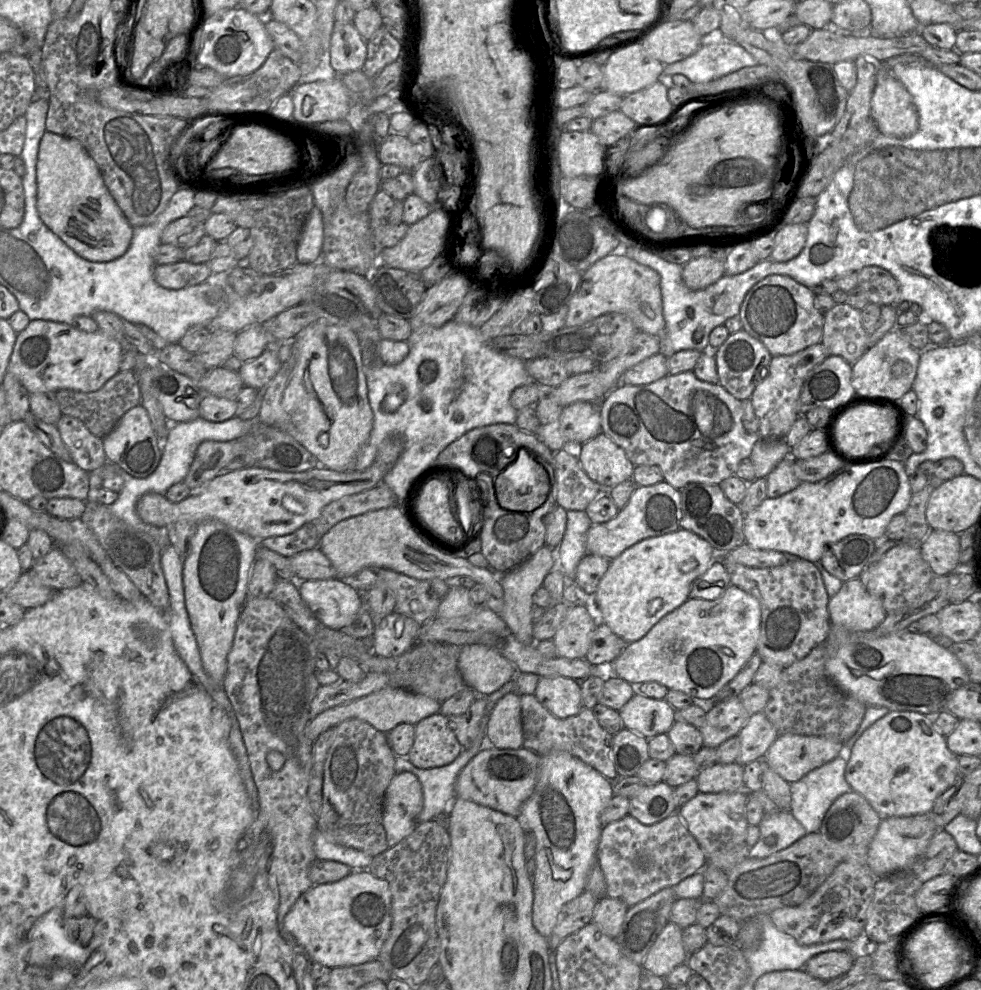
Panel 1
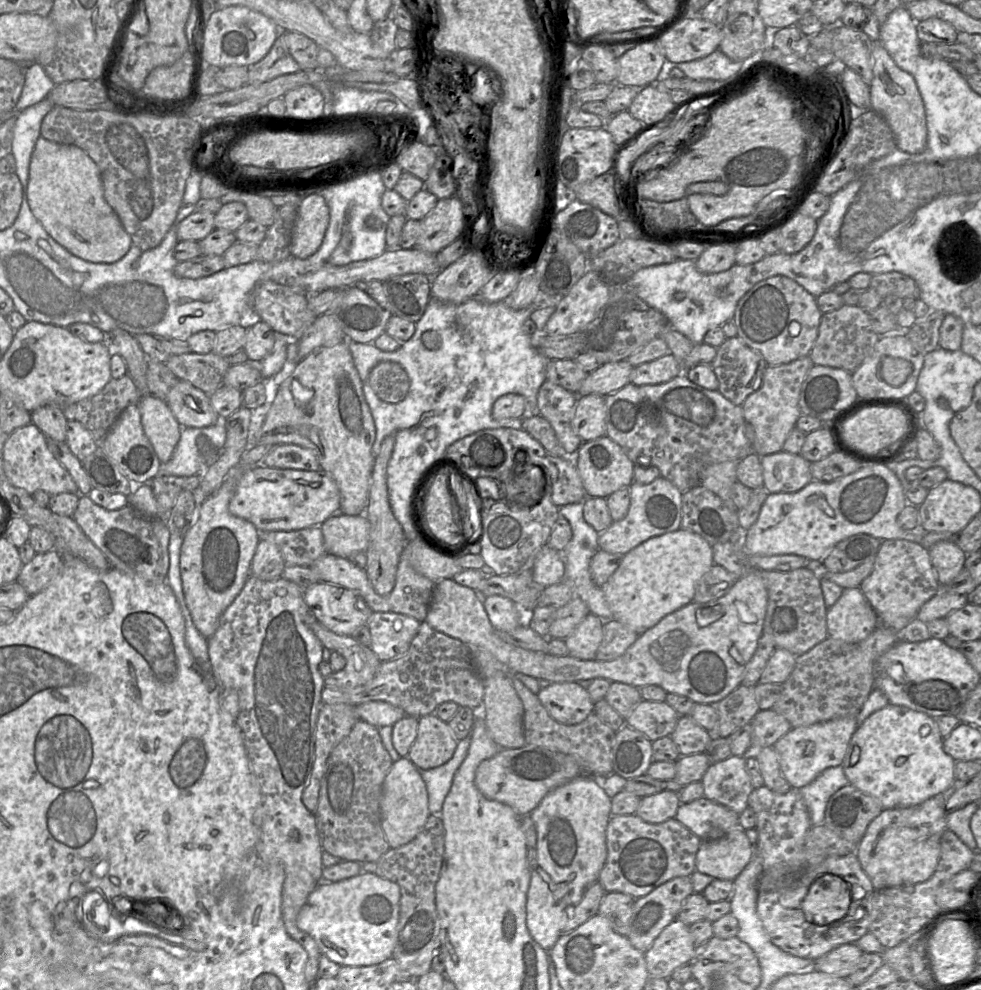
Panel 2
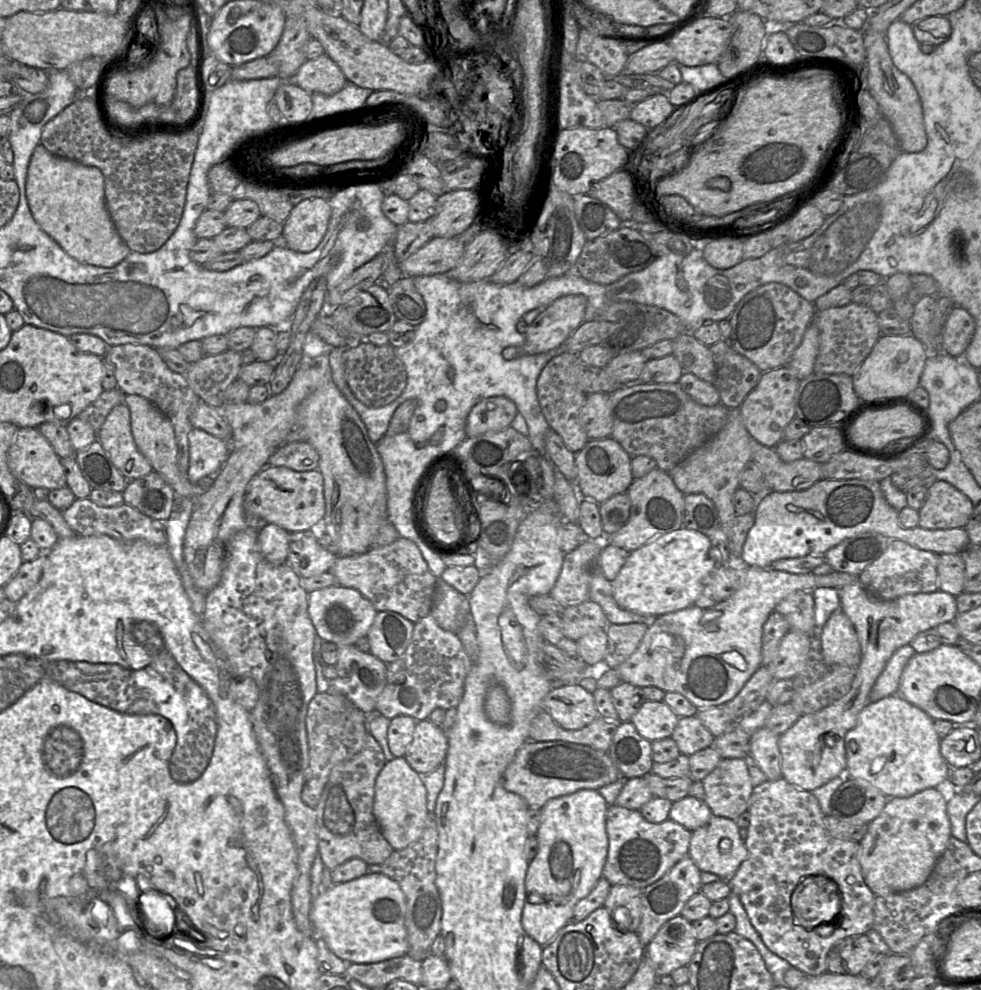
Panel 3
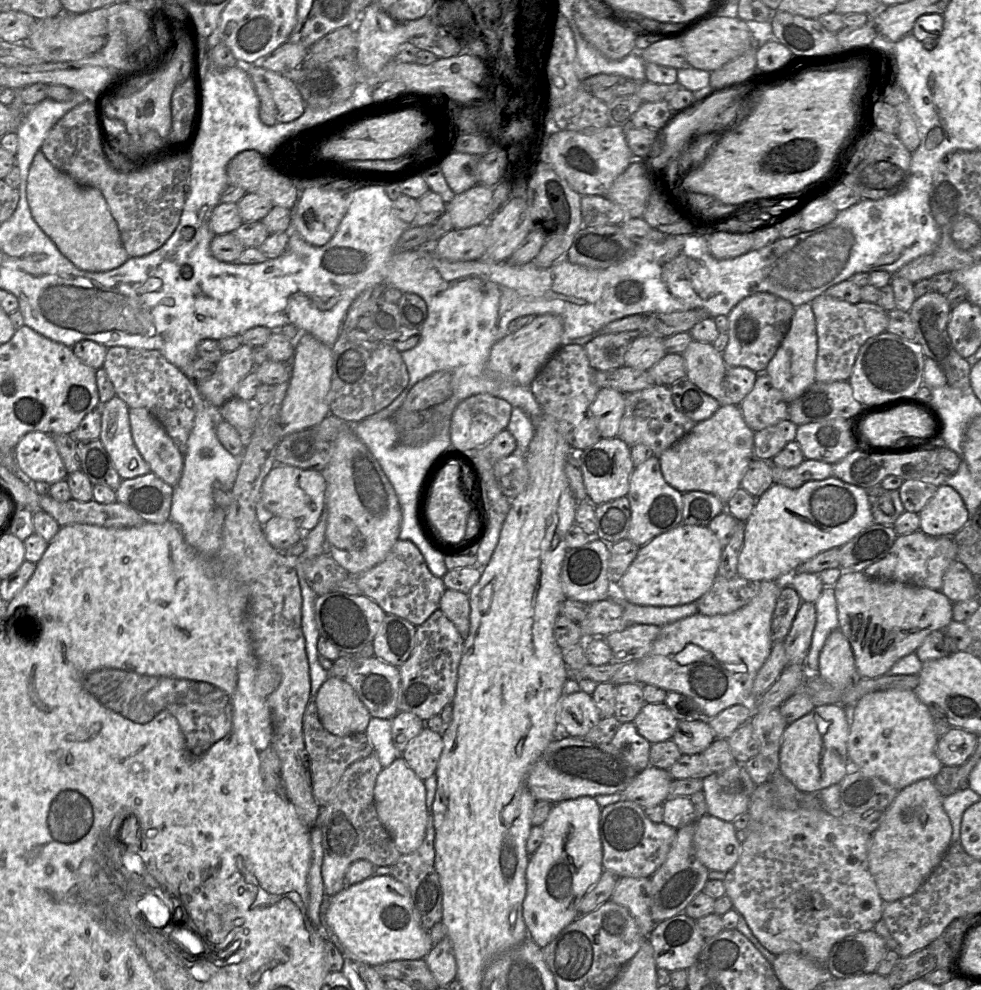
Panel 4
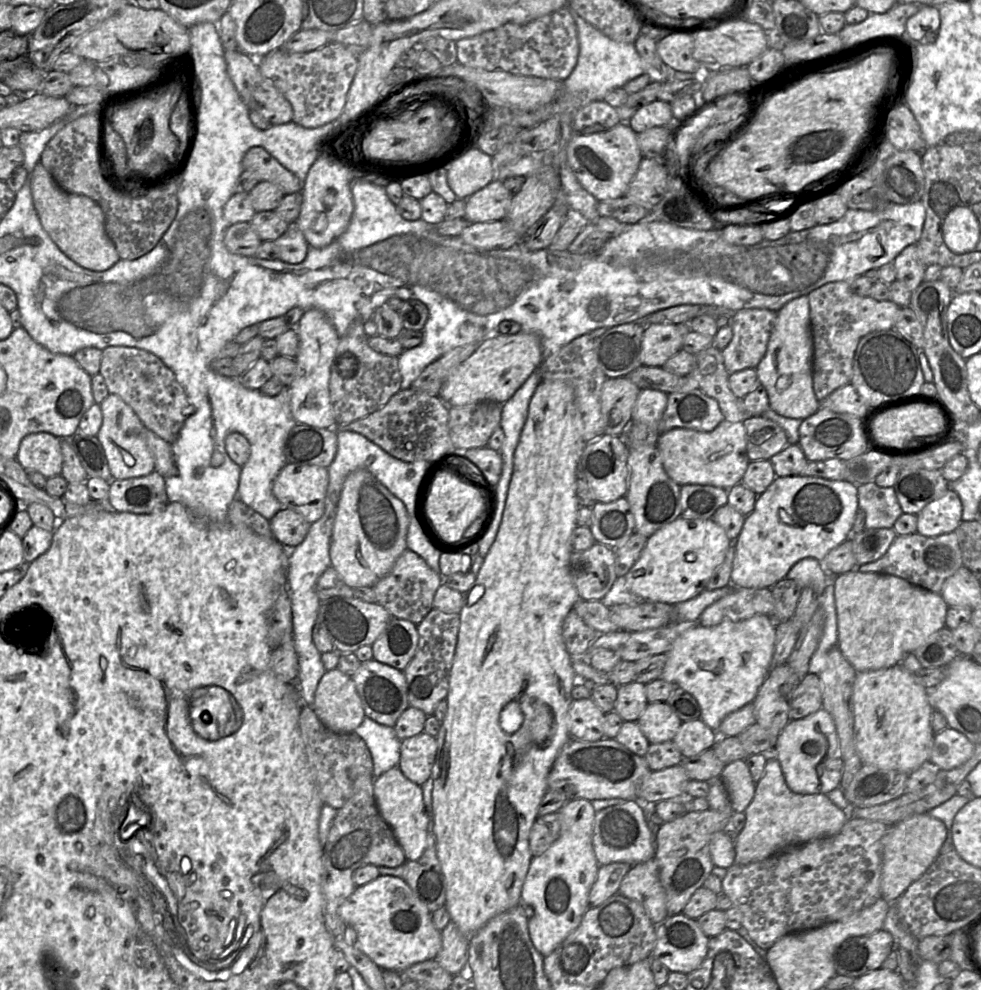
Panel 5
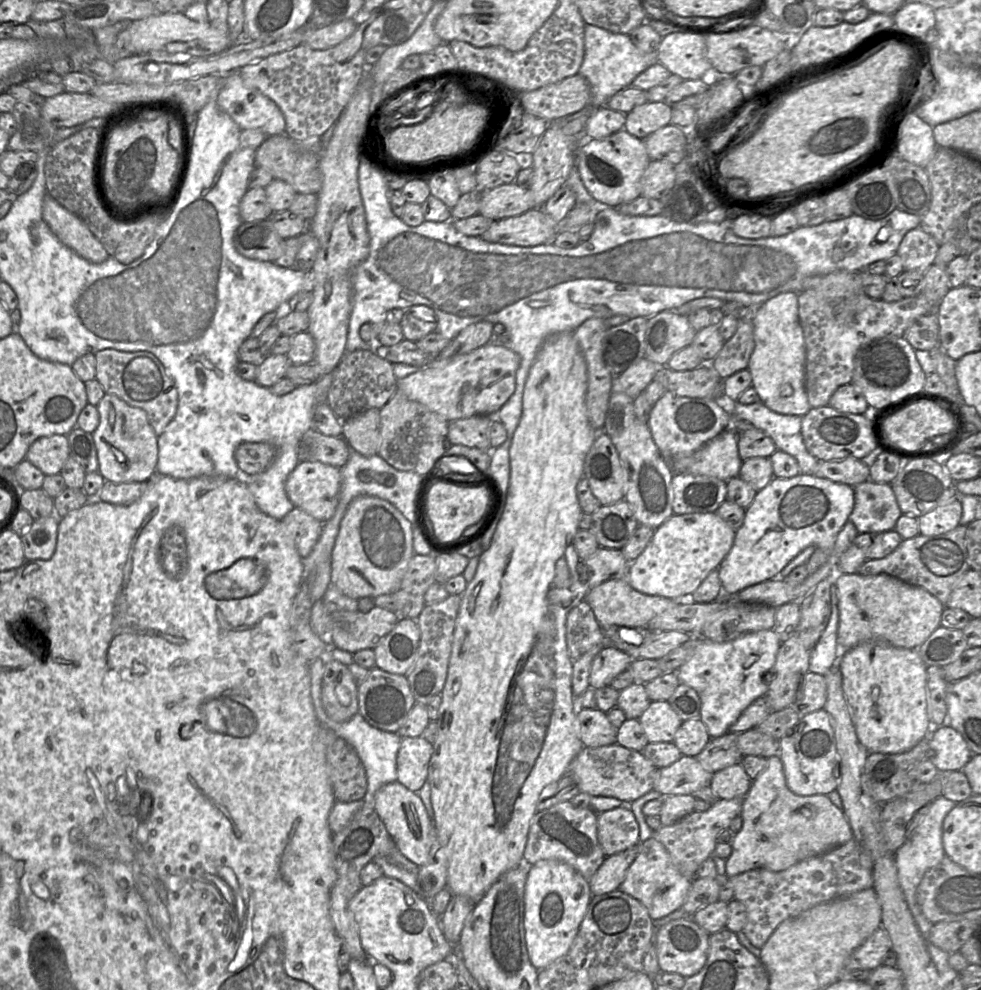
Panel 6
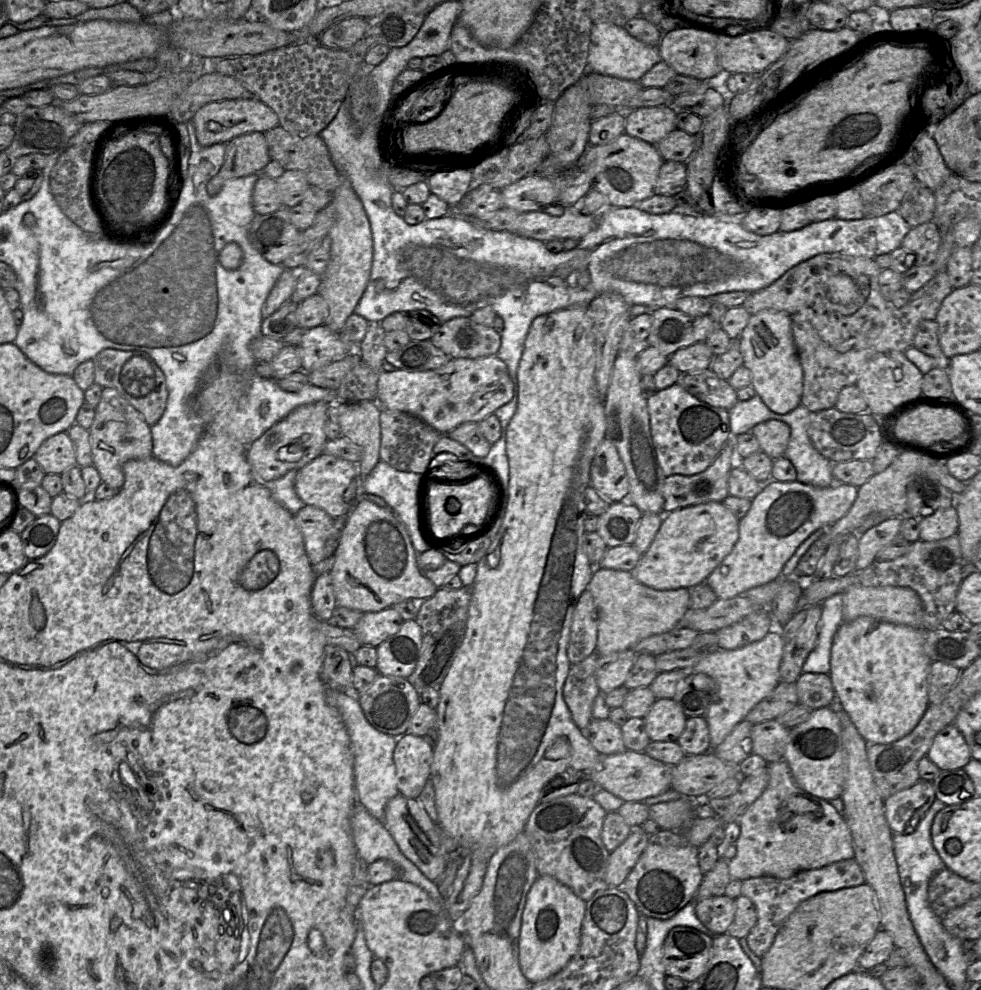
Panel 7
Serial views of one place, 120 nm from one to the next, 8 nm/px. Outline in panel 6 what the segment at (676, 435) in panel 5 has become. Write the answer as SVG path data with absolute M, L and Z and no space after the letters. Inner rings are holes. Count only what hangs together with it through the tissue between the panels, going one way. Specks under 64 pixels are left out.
M729 427L689 458L676 460L673 473L706 475L727 482L739 476L741 464L738 433Z

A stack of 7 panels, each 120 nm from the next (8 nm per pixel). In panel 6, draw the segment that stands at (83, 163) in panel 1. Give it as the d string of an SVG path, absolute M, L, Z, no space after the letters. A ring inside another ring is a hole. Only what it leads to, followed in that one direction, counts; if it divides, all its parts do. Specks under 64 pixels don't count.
M48 193L43 200L42 216L57 238L85 260L99 264L109 257L85 223Z

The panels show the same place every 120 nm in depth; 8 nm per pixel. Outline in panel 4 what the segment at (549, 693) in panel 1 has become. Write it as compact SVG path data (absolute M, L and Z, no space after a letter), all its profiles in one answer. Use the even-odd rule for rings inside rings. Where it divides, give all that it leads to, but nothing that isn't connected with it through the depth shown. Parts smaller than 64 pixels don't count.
M582 690L562 695L558 703L558 724L563 734L582 738L602 719L591 695Z

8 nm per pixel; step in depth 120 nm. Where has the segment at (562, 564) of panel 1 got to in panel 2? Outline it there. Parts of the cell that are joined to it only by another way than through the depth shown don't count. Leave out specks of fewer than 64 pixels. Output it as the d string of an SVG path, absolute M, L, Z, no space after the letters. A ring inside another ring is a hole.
M583 502L567 504L559 507L559 515L568 520L572 529L572 538L564 550L559 552L560 559L565 565L565 580L574 590L574 595L579 597L588 607L590 613L599 617L601 620L612 620L613 614L609 609L604 597L602 588L597 586L590 575L590 561L599 549L599 533L590 526L583 517Z

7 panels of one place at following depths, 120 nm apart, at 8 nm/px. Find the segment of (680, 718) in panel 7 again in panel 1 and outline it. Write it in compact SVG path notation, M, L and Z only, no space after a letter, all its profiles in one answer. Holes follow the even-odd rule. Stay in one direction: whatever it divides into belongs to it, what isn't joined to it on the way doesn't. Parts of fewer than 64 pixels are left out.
M637 691L619 711L625 728L647 739L667 734L677 720L677 711L663 699L654 699Z

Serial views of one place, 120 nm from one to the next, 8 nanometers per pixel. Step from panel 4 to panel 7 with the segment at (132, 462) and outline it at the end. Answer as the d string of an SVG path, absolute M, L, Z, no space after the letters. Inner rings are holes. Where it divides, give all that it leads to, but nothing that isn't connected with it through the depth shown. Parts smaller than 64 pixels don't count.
M102 387L100 401L95 408L95 416L88 431L93 466L98 471L101 481L114 489L120 490L124 484L122 467L125 462L152 457L150 426L115 389Z

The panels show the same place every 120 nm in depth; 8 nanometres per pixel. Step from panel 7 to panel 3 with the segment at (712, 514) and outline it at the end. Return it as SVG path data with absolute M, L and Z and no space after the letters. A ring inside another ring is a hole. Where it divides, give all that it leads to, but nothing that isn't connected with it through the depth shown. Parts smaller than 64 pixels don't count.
M681 527L656 537L645 545L629 553L629 556L611 582L613 597L623 609L644 615L661 616L694 605L700 596L711 572L717 567L710 556L711 542L709 537L699 531Z

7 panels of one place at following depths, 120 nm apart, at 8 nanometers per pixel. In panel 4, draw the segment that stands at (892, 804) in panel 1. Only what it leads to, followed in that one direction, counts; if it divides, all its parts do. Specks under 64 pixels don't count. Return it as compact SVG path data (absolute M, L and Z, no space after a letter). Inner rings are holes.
M889 689L869 693L850 709L847 749L851 768L877 776L899 791L918 780L934 778L939 773L943 767L936 753L939 738L929 707L919 700L913 690Z

